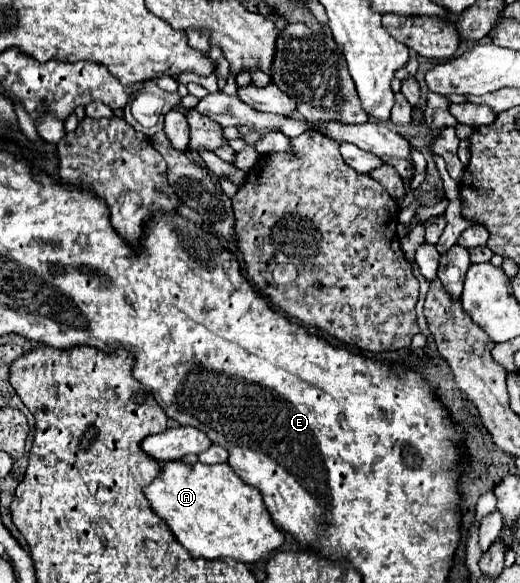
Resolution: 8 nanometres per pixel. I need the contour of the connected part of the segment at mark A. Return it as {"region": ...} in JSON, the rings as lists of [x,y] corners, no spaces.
{"region":[[[168,460],[142,492],[154,514],[168,524],[174,538],[194,558],[228,556],[250,564],[272,554],[284,542],[284,534],[272,522],[258,488],[242,482],[228,462],[184,464],[182,460]]]}

